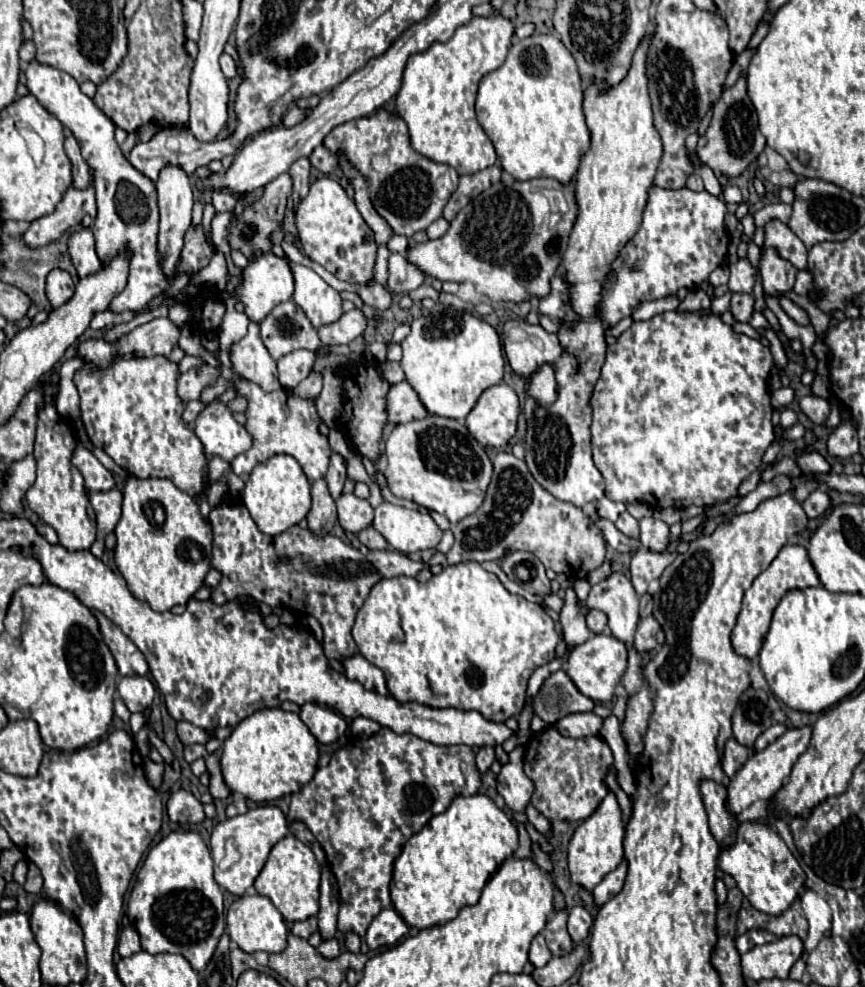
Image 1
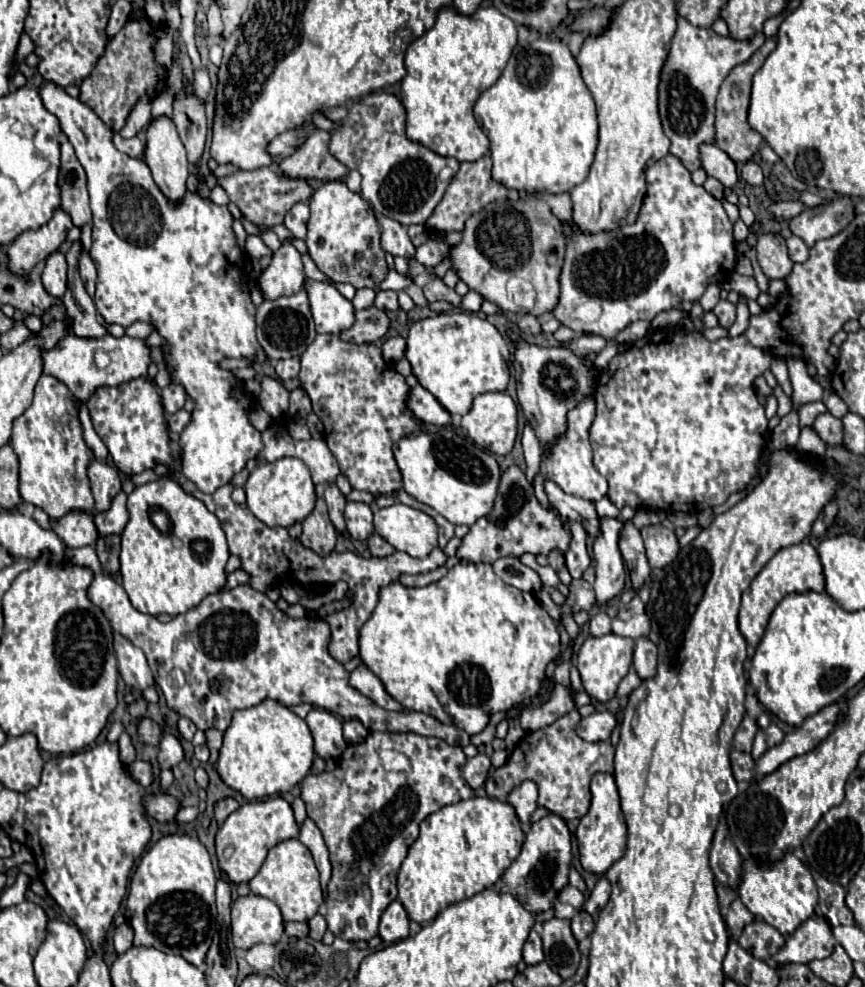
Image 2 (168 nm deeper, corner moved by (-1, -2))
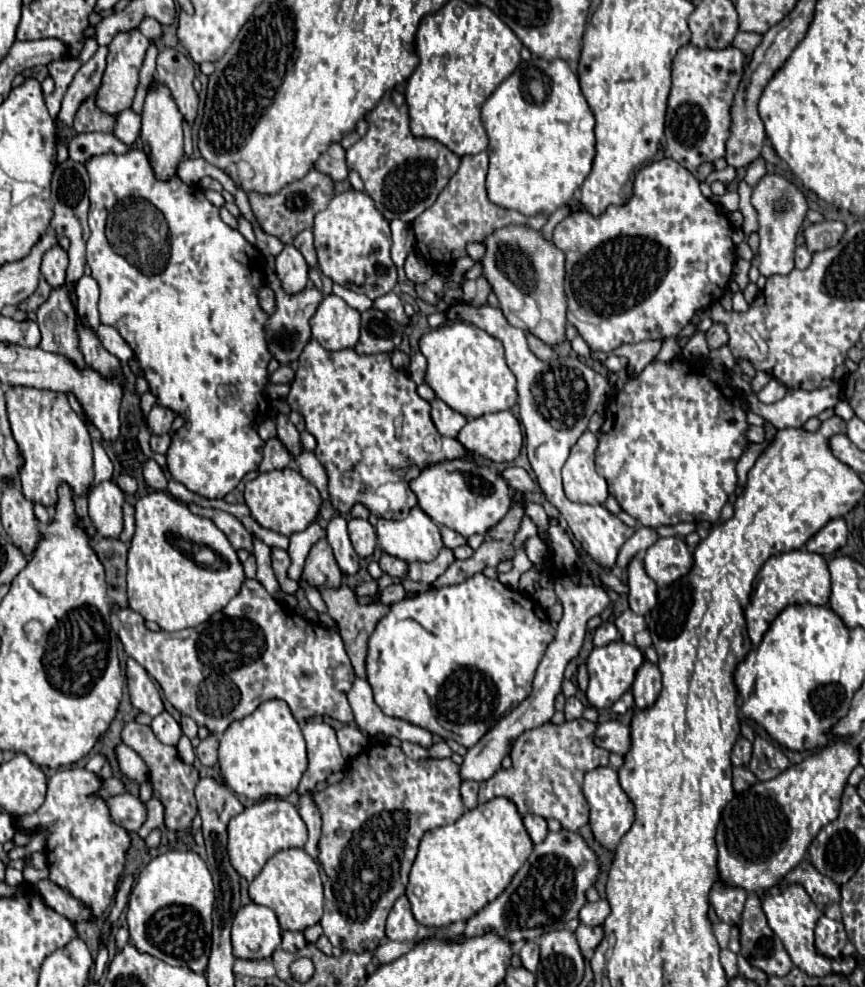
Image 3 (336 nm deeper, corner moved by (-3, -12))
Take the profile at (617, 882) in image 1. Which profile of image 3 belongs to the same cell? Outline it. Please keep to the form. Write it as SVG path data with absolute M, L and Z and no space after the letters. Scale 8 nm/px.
M600 900L600 902L588 902L580 914L578 914L578 920L586 926L600 926L606 916L610 914L610 906L606 900Z

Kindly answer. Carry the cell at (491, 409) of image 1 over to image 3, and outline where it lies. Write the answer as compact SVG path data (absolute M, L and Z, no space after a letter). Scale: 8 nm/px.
M510 410L484 414L466 422L458 440L470 452L484 456L490 462L512 462L522 450L520 422Z

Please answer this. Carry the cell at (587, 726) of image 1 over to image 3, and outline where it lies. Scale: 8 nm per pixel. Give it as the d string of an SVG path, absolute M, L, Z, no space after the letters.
M608 720L598 726L594 740L598 746L606 748L608 752L624 756L630 750L630 728L618 720Z

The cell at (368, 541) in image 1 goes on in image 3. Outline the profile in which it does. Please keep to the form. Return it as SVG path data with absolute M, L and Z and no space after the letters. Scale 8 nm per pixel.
M382 554L382 558L380 558L380 568L382 568L386 574L394 576L394 578L404 578L404 576L406 576L406 570L408 570L408 564L406 564L404 560L400 560L400 558L390 556L390 554Z

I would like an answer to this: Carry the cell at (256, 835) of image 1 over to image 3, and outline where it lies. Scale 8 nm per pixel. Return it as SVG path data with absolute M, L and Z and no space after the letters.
M266 798L266 800L246 806L244 812L240 812L238 816L230 820L228 856L230 856L232 866L238 870L238 874L246 878L248 882L252 882L254 876L260 874L260 870L264 868L270 856L286 848L302 848L306 844L306 838L308 838L308 830L296 806L286 802L284 798Z

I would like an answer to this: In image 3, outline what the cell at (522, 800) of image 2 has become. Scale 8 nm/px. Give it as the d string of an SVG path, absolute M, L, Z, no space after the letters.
M526 814L526 816L524 816L524 826L526 826L526 830L528 830L528 834L530 834L530 838L532 838L534 844L540 844L540 842L546 838L546 834L548 834L546 820L540 818L540 816Z

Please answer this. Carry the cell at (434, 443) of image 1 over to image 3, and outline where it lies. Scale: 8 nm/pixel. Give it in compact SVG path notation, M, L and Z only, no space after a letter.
M448 460L422 470L422 474L410 482L412 492L418 498L418 506L440 526L446 526L462 536L484 534L496 526L512 506L508 484L488 464L476 464L466 460Z

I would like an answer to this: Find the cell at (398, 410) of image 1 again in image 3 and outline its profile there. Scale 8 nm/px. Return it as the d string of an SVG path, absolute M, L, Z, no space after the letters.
M436 398L434 402L430 402L430 404L432 404L432 420L434 420L438 432L440 432L442 436L456 438L458 432L460 432L460 428L468 422L468 418L462 416L462 414L458 414L456 410L452 410L450 406L446 406L446 404L444 404L442 400L438 400L438 398Z

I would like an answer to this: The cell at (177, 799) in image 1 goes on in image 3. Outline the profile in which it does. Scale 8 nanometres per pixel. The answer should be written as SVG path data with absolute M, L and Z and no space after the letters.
M118 794L106 800L110 818L114 824L122 826L128 832L136 832L146 820L146 806L140 802L138 796L132 794Z

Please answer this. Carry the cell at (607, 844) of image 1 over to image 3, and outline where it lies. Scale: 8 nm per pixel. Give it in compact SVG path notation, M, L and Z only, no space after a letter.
M598 766L584 776L584 796L590 804L590 826L594 838L604 844L608 850L614 850L620 838L630 830L634 822L634 804L630 802L628 794L622 790L618 782L618 772L610 766Z

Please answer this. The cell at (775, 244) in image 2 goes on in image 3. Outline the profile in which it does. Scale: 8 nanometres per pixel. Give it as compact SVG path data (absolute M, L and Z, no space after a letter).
M766 174L752 188L752 206L758 214L758 236L760 236L760 274L788 274L794 268L794 250L796 234L802 228L802 222L808 212L808 202L802 190L796 184L786 180L780 174Z

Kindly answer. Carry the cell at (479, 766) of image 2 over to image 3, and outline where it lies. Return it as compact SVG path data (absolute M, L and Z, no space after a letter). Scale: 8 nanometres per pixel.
M462 782L460 796L462 796L462 802L468 810L474 808L478 804L478 782Z

